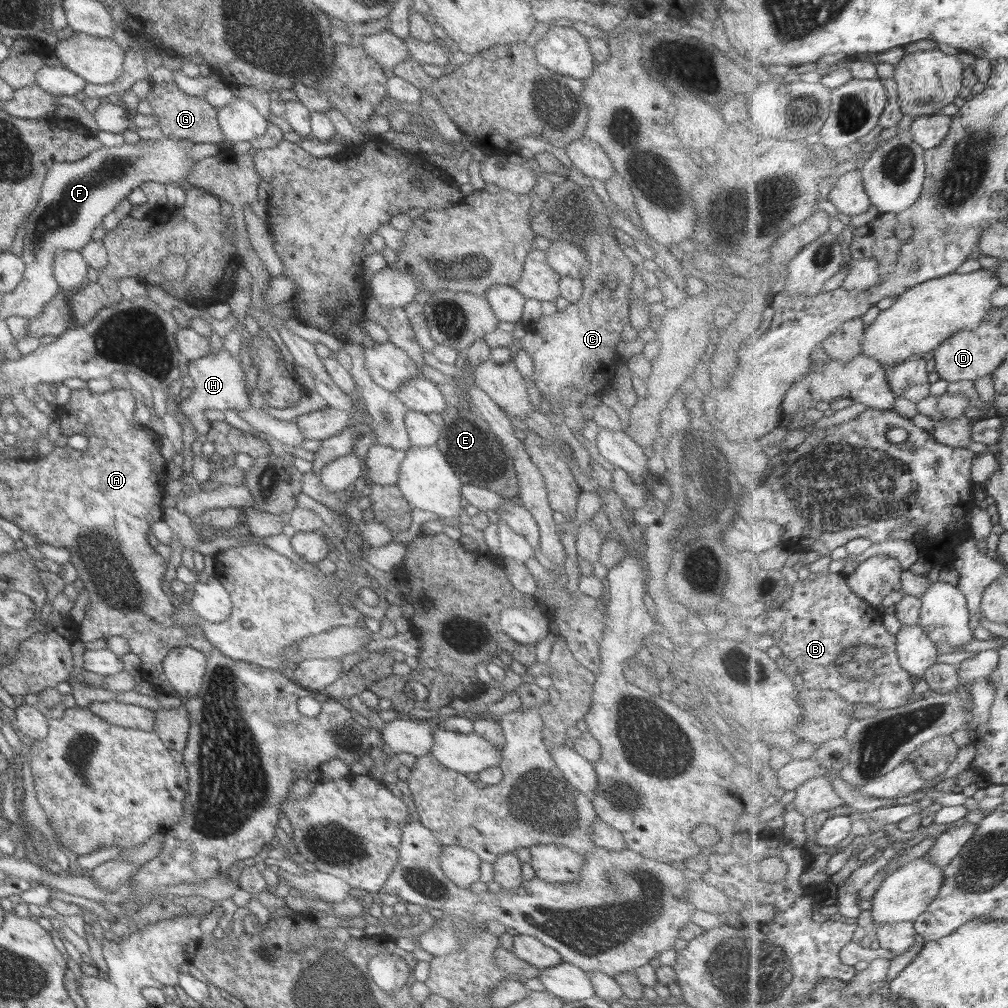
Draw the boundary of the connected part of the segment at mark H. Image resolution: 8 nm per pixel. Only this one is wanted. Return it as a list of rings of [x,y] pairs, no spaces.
[[[221,348],[216,354],[206,355],[202,358],[187,362],[187,378],[191,378],[193,389],[187,398],[178,403],[182,415],[191,424],[197,436],[206,435],[210,428],[203,412],[205,410],[247,410],[250,406],[247,393],[245,393],[245,374],[238,359],[233,359],[227,350]]]

